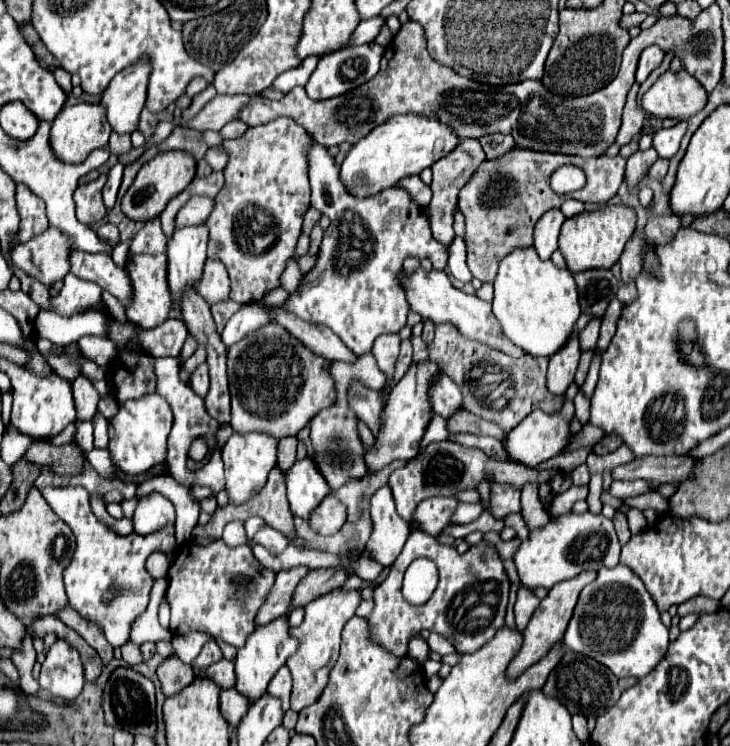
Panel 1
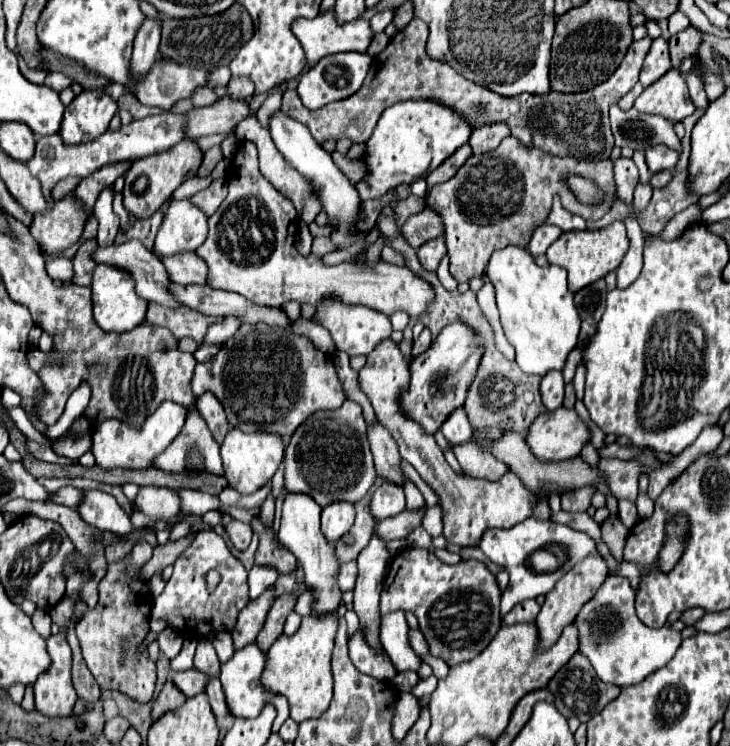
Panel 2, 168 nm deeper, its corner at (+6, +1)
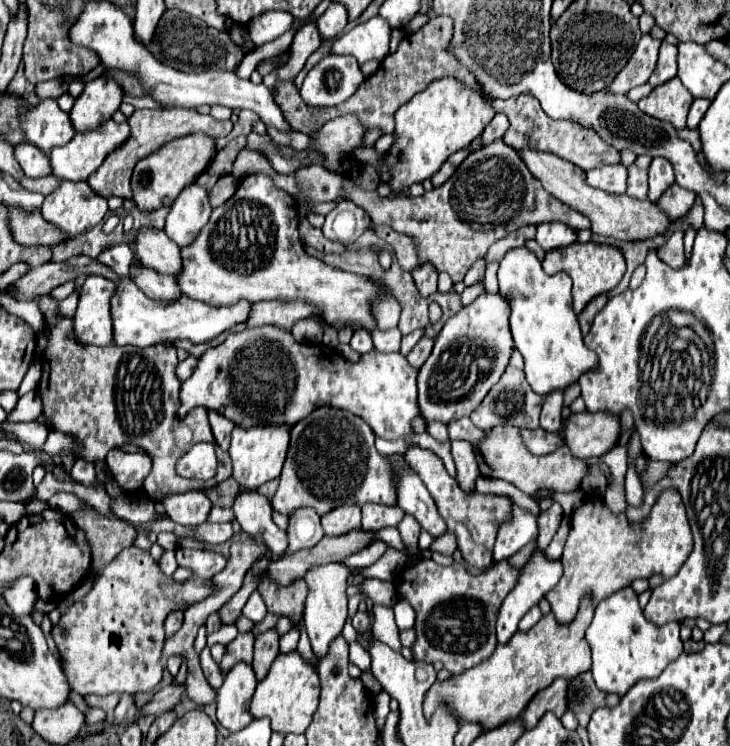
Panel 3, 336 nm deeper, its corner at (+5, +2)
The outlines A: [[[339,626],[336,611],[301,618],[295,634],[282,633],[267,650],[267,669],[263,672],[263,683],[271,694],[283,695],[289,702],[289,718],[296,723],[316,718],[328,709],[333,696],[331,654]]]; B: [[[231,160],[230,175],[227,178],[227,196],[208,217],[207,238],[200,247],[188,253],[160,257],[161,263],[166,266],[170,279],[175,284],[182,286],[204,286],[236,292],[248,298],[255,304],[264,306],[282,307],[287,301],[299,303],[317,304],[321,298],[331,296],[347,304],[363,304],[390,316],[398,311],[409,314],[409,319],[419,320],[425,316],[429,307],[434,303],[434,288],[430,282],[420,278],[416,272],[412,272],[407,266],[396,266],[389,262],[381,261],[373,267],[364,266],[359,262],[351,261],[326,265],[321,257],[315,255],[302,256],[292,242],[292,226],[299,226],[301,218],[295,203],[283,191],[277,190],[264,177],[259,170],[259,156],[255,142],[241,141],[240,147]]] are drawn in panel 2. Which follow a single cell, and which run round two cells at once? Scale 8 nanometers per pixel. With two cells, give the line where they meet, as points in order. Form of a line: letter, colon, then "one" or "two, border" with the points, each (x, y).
A: one
B: two, border (195, 250), (207, 265), (208, 284)

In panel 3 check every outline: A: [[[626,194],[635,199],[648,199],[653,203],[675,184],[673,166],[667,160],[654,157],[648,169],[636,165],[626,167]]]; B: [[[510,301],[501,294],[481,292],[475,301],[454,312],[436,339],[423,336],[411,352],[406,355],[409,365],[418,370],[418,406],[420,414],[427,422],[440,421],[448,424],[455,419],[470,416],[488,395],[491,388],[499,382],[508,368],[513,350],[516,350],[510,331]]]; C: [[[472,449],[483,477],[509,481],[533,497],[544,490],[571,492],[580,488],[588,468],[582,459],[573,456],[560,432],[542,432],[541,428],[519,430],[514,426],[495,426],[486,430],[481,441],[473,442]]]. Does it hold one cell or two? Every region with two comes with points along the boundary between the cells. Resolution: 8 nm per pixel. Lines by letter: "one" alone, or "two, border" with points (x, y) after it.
A: two, border (648, 169), (647, 191), (645, 194), (647, 198)
B: two, border (434, 340), (430, 353), (418, 370)
C: two, border (521, 430), (520, 436), (523, 443), (535, 454), (547, 454), (561, 446), (565, 446)

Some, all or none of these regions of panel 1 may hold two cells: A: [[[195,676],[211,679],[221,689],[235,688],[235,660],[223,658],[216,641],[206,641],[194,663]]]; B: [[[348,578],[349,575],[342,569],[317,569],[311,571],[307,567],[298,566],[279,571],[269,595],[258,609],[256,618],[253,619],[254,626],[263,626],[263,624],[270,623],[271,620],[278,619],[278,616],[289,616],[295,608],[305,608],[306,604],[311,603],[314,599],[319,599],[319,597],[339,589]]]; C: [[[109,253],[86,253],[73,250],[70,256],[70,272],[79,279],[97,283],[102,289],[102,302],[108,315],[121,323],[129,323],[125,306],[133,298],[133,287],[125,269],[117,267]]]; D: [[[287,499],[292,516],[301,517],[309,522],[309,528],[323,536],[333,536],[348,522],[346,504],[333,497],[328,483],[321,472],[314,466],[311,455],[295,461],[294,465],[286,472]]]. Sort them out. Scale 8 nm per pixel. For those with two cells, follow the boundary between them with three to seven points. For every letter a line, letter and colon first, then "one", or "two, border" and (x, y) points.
A: two, border (222, 658), (212, 662), (204, 669), (195, 668)
B: two, border (309, 570), (294, 588), (286, 614)
C: two, border (102, 290), (105, 288), (124, 306)
D: two, border (330, 493), (312, 511), (308, 519), (309, 521)

